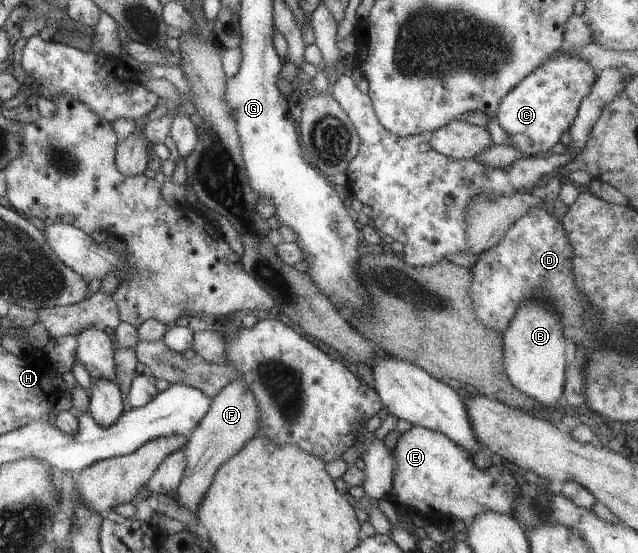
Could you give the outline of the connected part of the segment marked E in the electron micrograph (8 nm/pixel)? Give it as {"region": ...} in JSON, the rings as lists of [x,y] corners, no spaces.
{"region":[[[411,426],[400,434],[392,450],[395,469],[387,499],[395,507],[401,505],[403,509],[407,505],[421,511],[427,505],[449,519],[459,519],[465,525],[483,511],[512,517],[511,505],[517,495],[517,483],[503,463],[491,463],[488,468],[479,469],[472,461],[473,453],[465,451],[442,433],[419,426]]]}

